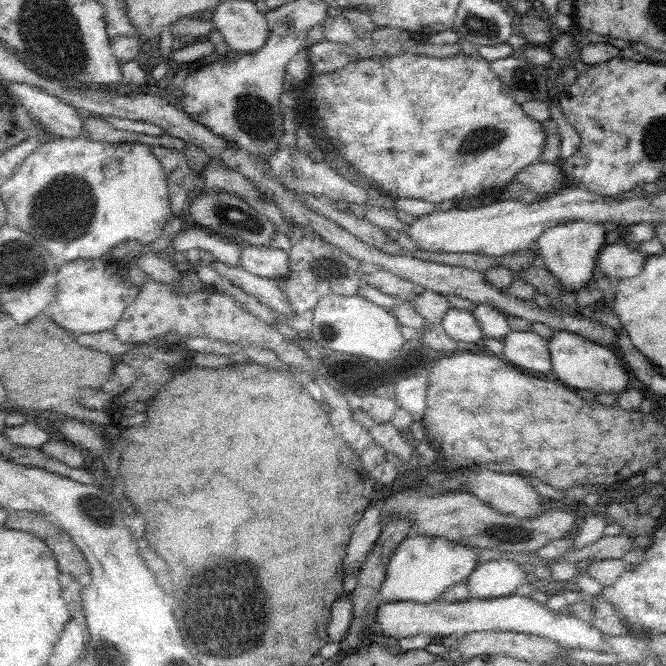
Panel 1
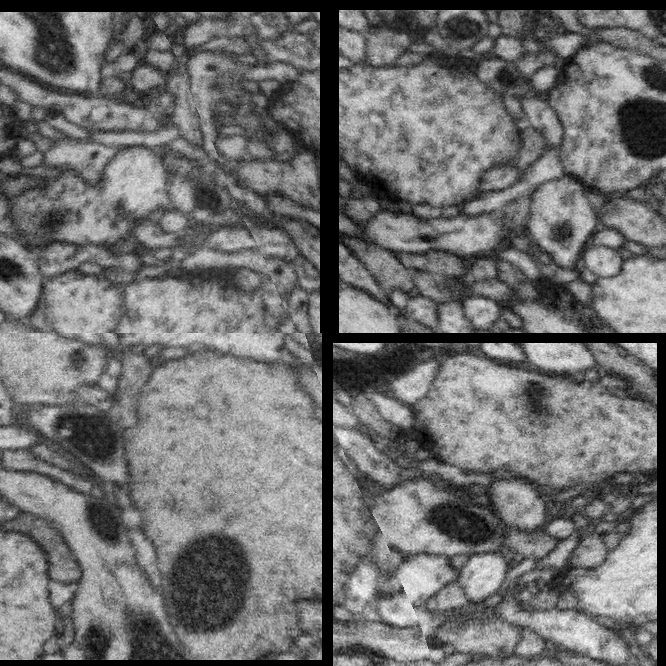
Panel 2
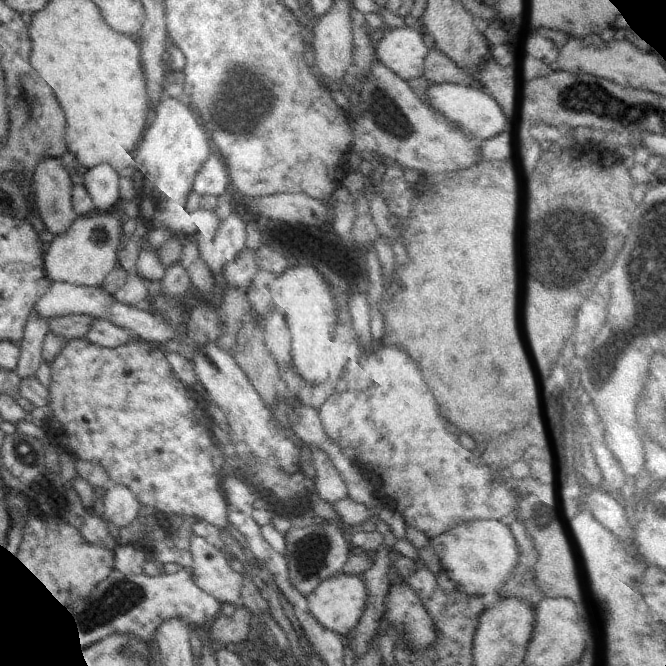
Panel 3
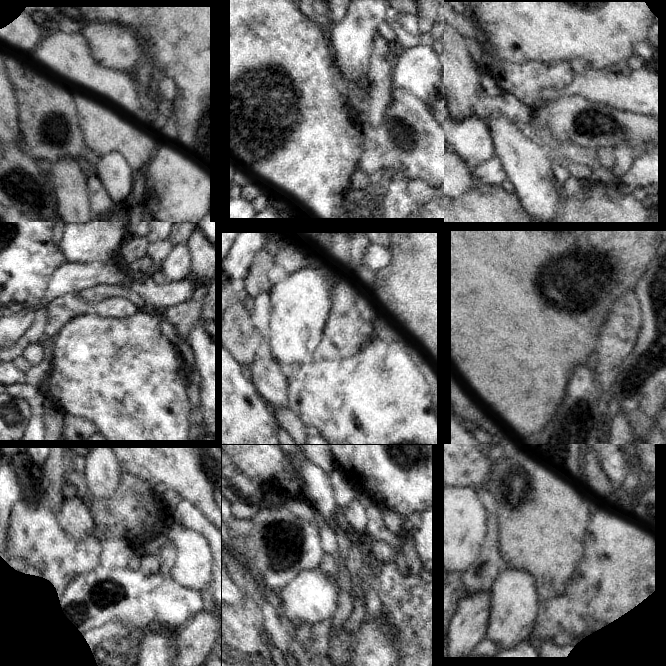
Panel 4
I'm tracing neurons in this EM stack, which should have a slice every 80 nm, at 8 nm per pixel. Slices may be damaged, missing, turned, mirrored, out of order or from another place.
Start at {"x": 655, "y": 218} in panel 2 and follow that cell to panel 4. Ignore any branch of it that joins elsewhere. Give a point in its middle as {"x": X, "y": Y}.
{"x": 74, "y": 207}

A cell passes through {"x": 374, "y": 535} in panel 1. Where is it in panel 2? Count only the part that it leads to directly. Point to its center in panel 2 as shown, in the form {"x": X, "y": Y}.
{"x": 362, "y": 586}

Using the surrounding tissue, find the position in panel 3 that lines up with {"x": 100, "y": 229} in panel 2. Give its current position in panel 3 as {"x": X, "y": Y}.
{"x": 402, "y": 594}

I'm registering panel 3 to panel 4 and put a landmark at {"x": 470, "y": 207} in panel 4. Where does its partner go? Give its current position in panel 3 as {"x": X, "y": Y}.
{"x": 492, "y": 182}

